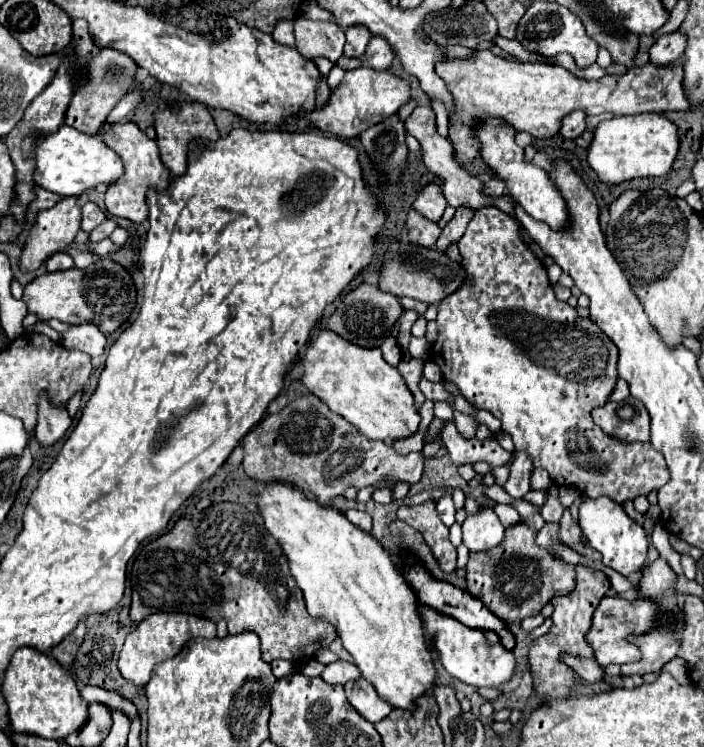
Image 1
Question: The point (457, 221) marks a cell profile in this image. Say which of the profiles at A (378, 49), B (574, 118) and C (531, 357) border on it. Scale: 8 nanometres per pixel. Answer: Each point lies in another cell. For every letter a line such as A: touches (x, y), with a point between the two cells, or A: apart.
A: apart
B: apart
C: touches (466, 227)

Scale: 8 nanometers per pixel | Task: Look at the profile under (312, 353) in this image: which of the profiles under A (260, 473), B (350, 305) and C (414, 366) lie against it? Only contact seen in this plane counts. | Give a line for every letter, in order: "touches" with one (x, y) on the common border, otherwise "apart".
A: touches (347, 420)
B: touches (351, 342)
C: touches (407, 388)

